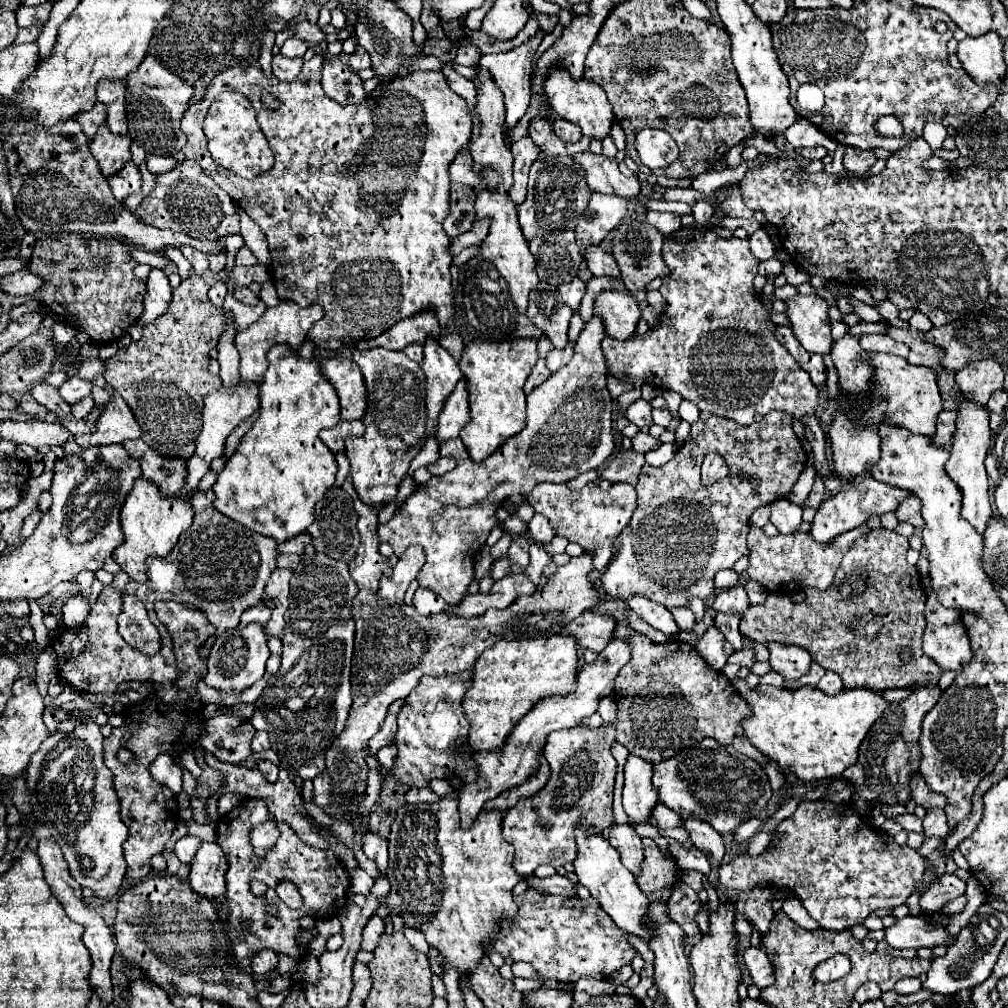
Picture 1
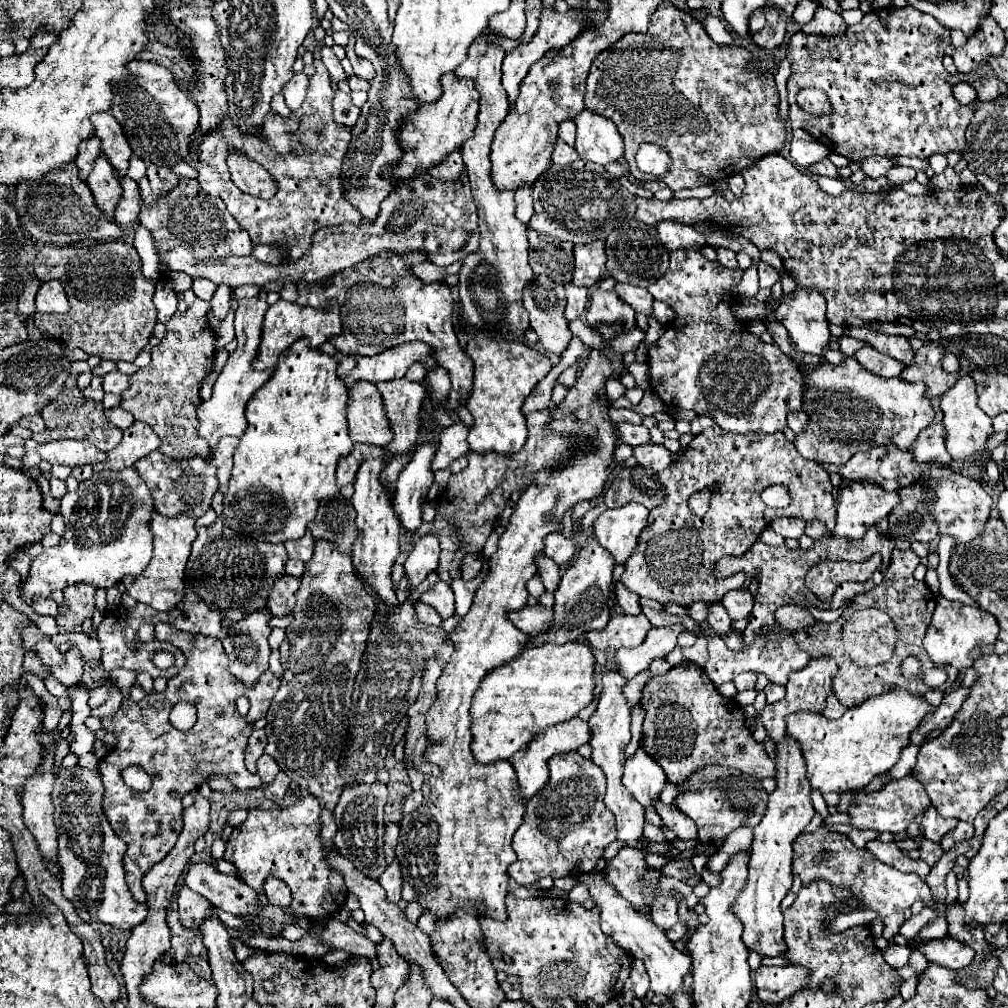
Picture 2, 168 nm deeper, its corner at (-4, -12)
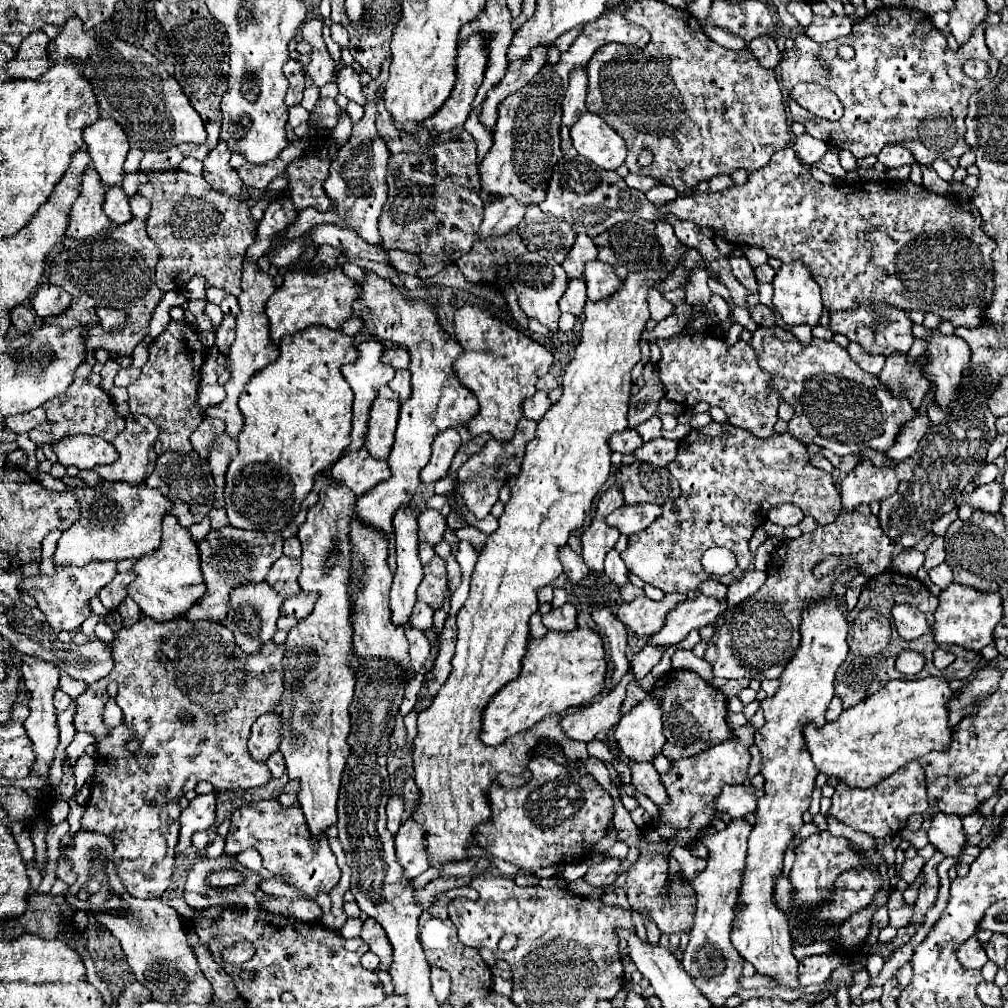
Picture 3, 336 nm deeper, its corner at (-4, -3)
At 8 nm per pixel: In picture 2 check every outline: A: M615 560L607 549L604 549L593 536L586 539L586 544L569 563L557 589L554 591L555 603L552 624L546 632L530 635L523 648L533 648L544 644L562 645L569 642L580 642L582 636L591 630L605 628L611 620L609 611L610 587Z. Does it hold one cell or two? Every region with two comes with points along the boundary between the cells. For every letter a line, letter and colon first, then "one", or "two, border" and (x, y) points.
A: one

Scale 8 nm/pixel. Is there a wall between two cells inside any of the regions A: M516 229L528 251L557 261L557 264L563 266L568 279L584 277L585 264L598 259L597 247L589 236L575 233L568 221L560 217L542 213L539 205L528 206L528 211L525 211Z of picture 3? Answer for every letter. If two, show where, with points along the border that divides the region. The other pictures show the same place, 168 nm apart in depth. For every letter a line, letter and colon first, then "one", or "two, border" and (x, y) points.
A: two, border (577, 234), (562, 261), (562, 265)

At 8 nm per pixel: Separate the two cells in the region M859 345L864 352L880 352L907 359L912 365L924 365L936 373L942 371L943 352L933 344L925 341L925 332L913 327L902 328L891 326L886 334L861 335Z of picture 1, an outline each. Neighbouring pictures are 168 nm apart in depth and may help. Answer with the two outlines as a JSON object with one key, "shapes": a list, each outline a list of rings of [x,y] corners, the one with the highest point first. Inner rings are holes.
{"shapes":[[[[891,326],[886,332],[887,336],[909,347],[909,354],[906,358],[912,365],[924,365],[933,369],[936,373],[942,371],[941,360],[943,352],[933,344],[925,341],[925,332],[917,331],[913,327],[902,328]]],[[[870,334],[861,335],[859,337],[859,345],[864,349],[864,352],[880,352],[889,355],[896,355],[903,359],[908,357],[909,347],[905,343],[900,343],[891,339],[887,334]]]]}

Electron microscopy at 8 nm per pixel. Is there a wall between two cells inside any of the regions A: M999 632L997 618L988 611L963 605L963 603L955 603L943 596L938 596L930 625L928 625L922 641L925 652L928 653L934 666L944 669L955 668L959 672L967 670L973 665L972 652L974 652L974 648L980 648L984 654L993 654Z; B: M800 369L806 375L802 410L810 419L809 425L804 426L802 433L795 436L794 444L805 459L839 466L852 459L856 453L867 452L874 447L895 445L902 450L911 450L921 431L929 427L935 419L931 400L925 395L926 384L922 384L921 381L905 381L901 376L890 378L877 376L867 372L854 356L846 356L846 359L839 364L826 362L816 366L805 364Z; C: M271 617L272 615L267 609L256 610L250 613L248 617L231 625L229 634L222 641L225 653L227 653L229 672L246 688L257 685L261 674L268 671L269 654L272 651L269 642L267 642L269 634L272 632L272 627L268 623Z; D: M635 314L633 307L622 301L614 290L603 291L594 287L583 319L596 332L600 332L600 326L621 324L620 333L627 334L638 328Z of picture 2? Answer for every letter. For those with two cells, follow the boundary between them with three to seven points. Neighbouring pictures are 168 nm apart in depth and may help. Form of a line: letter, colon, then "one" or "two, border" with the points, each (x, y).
A: one
B: one
C: one
D: one

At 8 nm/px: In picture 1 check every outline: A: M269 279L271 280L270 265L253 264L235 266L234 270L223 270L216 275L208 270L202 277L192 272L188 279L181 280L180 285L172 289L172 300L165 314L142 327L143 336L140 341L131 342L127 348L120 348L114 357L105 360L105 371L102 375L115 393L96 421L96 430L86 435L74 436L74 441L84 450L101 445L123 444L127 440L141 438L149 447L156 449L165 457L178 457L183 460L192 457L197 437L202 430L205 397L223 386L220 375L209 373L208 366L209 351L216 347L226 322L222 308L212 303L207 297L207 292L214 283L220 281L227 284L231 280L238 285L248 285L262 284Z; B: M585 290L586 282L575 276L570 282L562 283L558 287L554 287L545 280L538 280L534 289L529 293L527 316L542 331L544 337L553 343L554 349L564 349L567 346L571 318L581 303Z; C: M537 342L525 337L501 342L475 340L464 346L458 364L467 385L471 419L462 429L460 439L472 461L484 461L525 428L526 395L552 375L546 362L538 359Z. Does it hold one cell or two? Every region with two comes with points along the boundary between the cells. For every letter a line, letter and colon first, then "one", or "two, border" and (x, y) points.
A: two, border (115, 392), (128, 406), (140, 426), (141, 437)
B: two, border (558, 287), (557, 290), (560, 293), (561, 300), (573, 312)
C: two, border (538, 359), (524, 380), (522, 390), (526, 394)

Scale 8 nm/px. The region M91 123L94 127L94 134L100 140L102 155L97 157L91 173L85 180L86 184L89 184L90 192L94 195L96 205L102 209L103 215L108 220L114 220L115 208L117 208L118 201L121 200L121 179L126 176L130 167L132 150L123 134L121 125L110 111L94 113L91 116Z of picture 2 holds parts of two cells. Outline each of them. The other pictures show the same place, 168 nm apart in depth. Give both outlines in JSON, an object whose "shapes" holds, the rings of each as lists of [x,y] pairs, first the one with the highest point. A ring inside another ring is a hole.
{"shapes":[[[[110,111],[94,113],[91,116],[91,123],[94,134],[100,140],[102,155],[107,156],[121,178],[125,177],[130,167],[132,150],[121,125]]],[[[105,155],[97,157],[91,173],[85,178],[90,192],[94,195],[96,205],[102,209],[103,215],[108,220],[114,220],[115,208],[121,200],[121,179]]]]}

